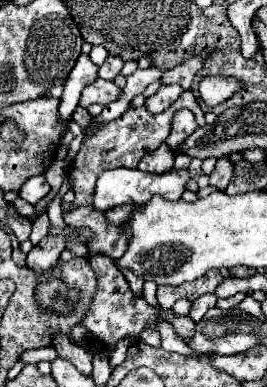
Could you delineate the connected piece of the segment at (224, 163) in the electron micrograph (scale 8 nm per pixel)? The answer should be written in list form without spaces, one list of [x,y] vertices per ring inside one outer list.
[[[220,158],[216,162],[214,172],[210,174],[210,186],[214,186],[216,190],[224,190],[230,178],[232,178],[232,162],[228,158]]]

